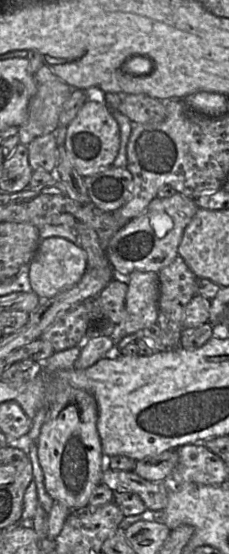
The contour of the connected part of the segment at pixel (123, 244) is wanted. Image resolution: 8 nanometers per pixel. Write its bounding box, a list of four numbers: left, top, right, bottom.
[105,192,198,277]

